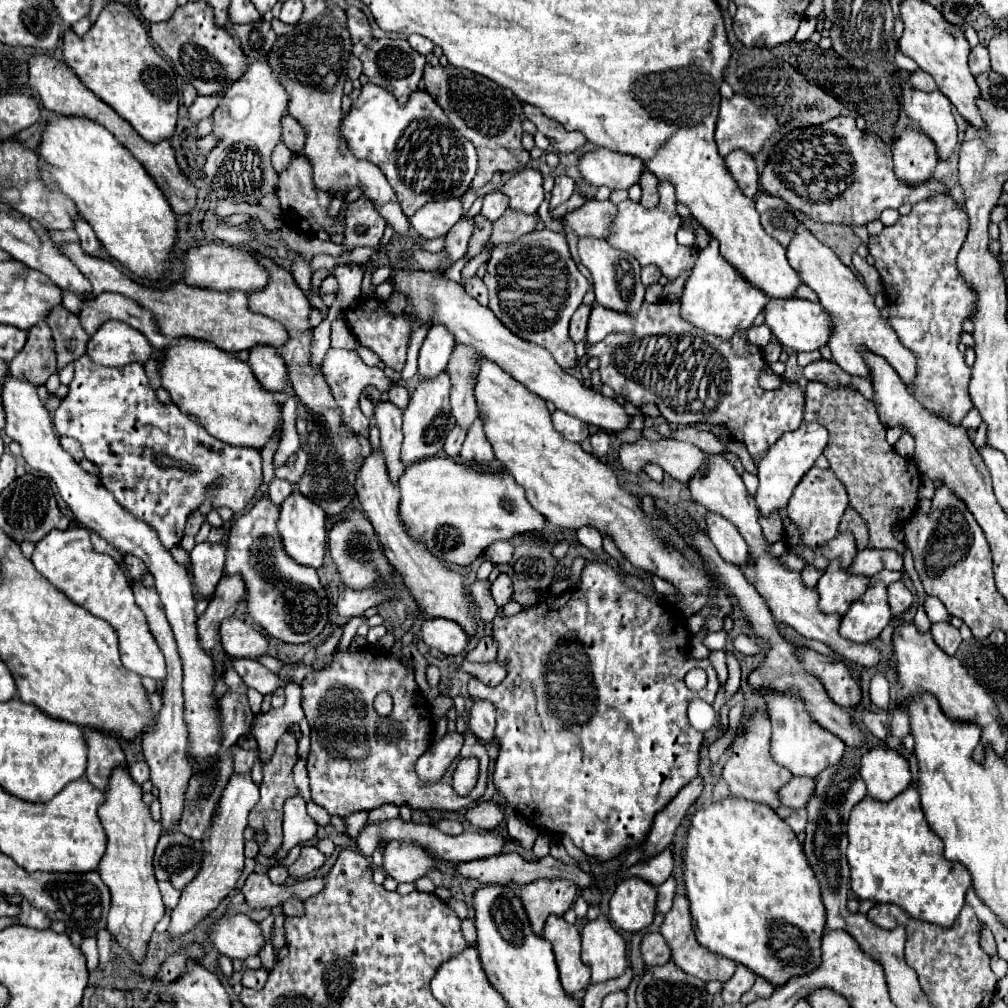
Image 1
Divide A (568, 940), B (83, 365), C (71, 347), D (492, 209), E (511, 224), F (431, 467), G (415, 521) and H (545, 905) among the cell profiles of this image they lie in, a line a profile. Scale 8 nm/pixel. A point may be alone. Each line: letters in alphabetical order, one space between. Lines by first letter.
A
B
C
D
E
F G
H

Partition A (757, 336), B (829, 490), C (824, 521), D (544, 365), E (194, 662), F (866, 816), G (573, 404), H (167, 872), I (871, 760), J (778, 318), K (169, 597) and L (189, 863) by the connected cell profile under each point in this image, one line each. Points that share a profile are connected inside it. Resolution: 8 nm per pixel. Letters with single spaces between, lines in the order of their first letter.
A
B C
D G
E K
F
H L
I
J

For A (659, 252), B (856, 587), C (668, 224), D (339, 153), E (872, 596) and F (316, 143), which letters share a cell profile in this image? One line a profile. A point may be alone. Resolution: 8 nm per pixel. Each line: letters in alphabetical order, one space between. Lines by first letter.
A C
B
D F
E

